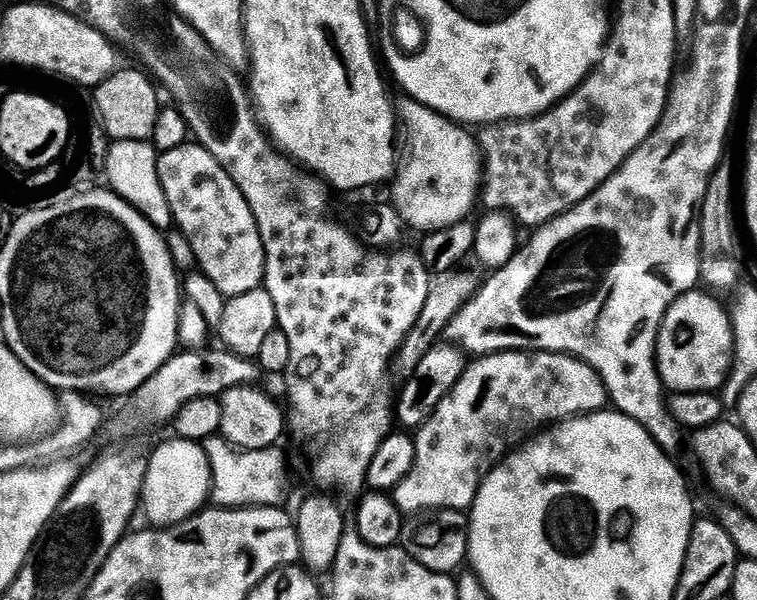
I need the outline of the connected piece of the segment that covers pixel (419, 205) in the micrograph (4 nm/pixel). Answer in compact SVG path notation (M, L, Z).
M406 98L405 101L399 103L398 106L398 116L399 119L402 121L402 132L408 135L408 157L403 157L402 163L399 165L398 171L391 181L390 189L392 188L392 200L391 203L394 205L397 212L400 214L400 219L404 221L405 225L409 229L417 228L420 231L420 234L429 234L433 232L440 232L444 228L454 227L456 224L460 224L464 221L469 219L470 214L472 212L472 207L475 204L478 204L478 201L481 199L482 196L482 185L484 183L484 158L480 151L480 146L475 135L472 136L467 127L461 126L456 123L454 120L448 119L446 116L441 116L440 113L435 112L433 108L428 108L424 104L419 104L414 99Z

